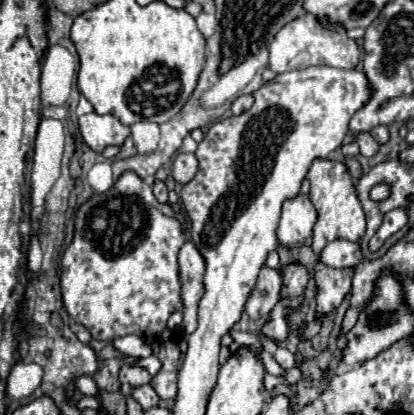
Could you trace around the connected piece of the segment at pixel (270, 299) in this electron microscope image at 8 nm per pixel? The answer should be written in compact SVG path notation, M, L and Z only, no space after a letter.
M262 267L256 287L252 289L248 301L246 301L246 313L250 319L264 319L272 305L280 299L280 273L270 267Z

